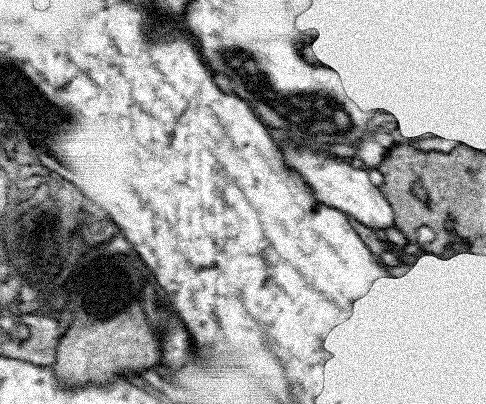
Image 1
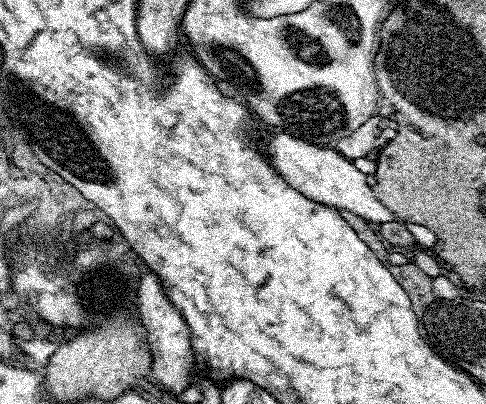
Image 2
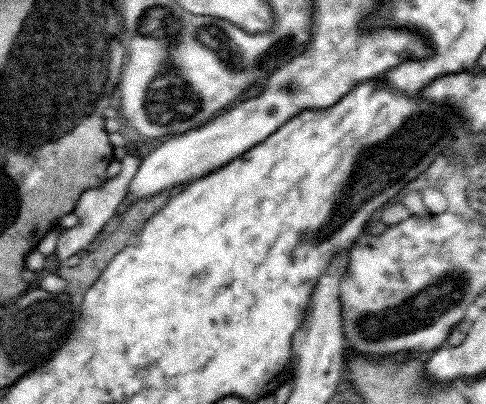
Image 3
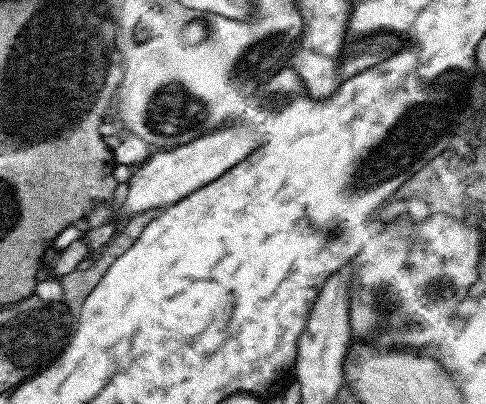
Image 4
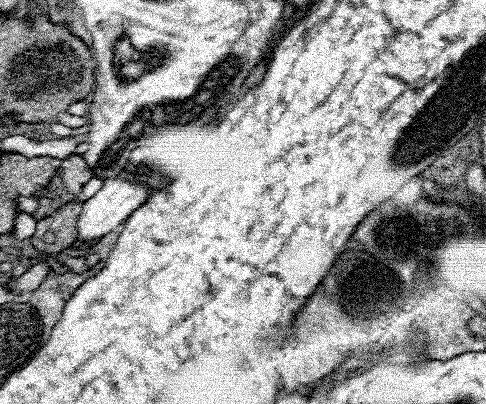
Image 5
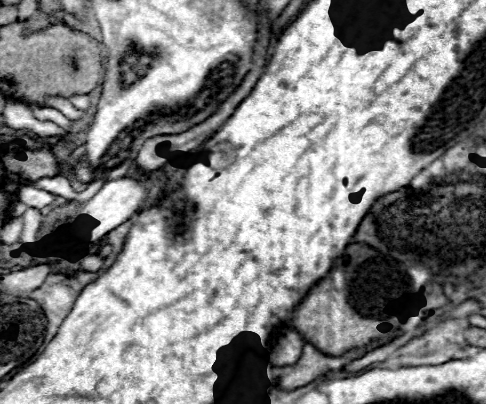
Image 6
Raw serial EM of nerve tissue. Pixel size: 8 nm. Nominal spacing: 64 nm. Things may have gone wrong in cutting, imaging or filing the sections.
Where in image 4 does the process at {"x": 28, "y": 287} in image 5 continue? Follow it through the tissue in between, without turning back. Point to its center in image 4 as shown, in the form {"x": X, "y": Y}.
{"x": 72, "y": 256}

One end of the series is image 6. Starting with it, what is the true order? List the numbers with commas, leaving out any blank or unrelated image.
6, 5, 1, 2, 4, 3

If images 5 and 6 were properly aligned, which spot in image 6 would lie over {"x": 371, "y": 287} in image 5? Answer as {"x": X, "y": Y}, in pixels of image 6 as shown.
{"x": 380, "y": 281}

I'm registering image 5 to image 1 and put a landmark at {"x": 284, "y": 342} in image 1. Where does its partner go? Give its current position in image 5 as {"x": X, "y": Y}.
{"x": 192, "y": 348}

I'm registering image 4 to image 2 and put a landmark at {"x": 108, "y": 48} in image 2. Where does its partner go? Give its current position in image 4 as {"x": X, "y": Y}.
{"x": 373, "y": 43}

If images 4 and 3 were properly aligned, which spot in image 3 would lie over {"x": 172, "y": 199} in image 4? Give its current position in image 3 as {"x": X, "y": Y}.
{"x": 168, "y": 194}

